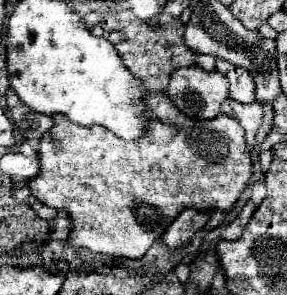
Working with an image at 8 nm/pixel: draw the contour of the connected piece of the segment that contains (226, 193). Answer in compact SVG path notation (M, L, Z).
M149 92L149 96L151 108L163 110L163 114L169 114L169 120L155 118L147 138L141 138L139 142L117 138L103 126L83 128L59 114L55 116L53 130L43 134L39 140L41 172L29 182L29 190L43 204L57 210L69 210L73 220L73 230L69 235L71 246L139 260L183 210L229 212L247 188L247 182L253 176L253 160L251 150L245 144L245 130L239 122L225 114L211 122L195 122L193 118L179 114L167 94Z

